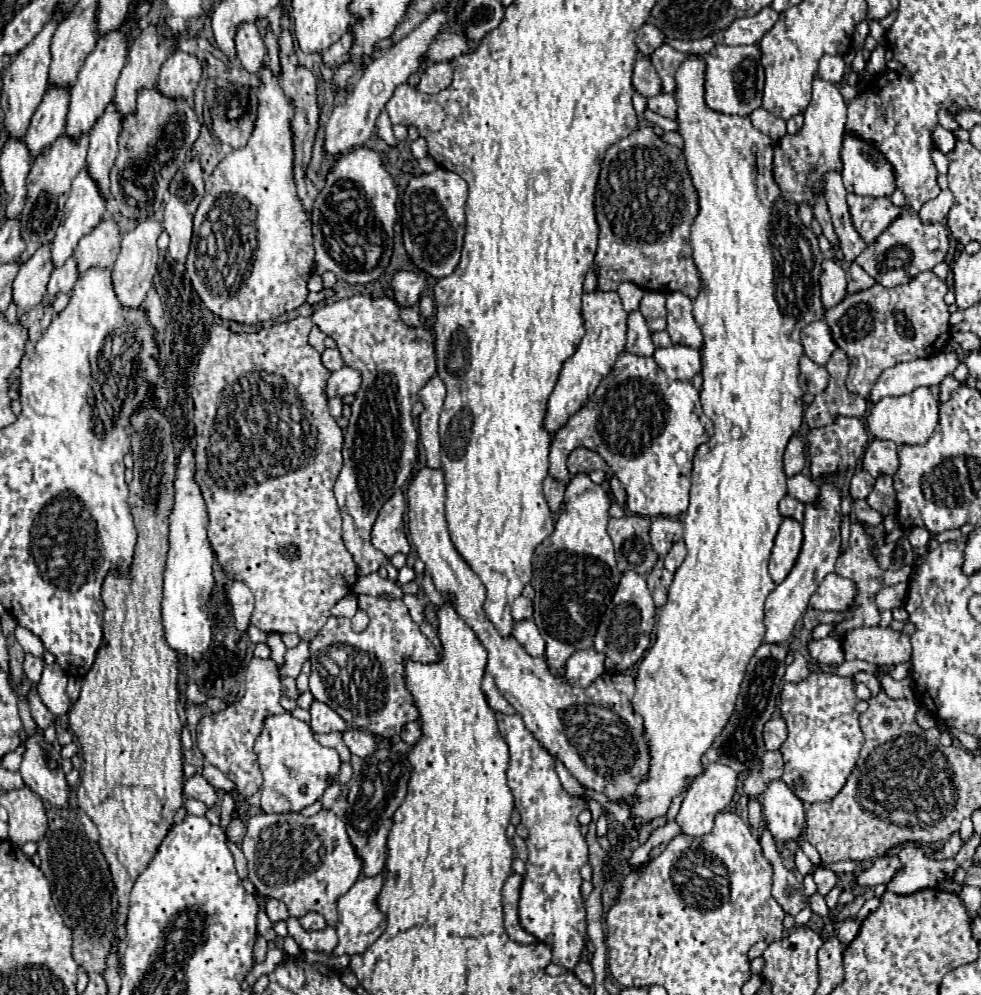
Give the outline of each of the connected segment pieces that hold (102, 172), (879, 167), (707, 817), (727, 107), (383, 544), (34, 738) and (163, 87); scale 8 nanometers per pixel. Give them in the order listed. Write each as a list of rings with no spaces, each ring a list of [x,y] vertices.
[[[112,100],[108,104],[108,108],[104,110],[104,114],[96,120],[94,128],[90,130],[90,148],[88,148],[88,172],[90,176],[98,182],[100,192],[104,194],[104,198],[110,196],[110,180],[108,180],[108,172],[114,164],[114,158],[118,154],[118,134],[120,134],[120,112],[116,108],[116,102]]]
[[[844,136],[842,178],[846,190],[858,196],[890,196],[896,188],[892,166],[884,156],[852,136]]]
[[[708,764],[706,770],[692,782],[692,786],[680,806],[680,812],[676,816],[676,822],[680,824],[682,832],[688,836],[708,834],[714,826],[714,816],[718,812],[722,812],[732,802],[732,796],[736,792],[736,784],[738,784],[738,774],[732,768],[728,768],[724,764]]]
[[[716,44],[706,56],[706,104],[724,114],[748,116],[762,106],[764,94],[764,66],[758,44],[752,46],[728,46]]]
[[[396,492],[378,512],[376,524],[372,528],[372,546],[384,556],[394,556],[398,552],[408,554],[410,544],[404,534],[404,512],[406,498],[402,492]]]
[[[36,728],[22,746],[24,754],[18,772],[22,774],[24,784],[52,806],[66,806],[70,790],[62,772],[60,750],[44,740],[42,728]]]
[[[176,50],[160,68],[158,90],[170,98],[194,98],[194,88],[202,76],[202,62],[182,50]]]

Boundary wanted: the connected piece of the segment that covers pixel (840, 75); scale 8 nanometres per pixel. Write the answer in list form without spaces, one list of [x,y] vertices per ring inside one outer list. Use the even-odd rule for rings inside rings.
[[[824,54],[820,58],[820,66],[818,66],[818,78],[824,78],[832,84],[840,84],[844,80],[844,72],[846,72],[846,64],[842,60],[842,56],[830,56]]]

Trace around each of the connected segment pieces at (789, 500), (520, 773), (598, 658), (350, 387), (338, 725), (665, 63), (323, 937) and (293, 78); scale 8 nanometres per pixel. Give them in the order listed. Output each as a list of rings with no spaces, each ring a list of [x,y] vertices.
[[[784,496],[780,500],[780,514],[782,516],[790,516],[790,518],[796,518],[798,522],[802,522],[802,516],[804,516],[804,504],[792,496]]]
[[[496,714],[498,730],[510,746],[508,786],[514,794],[516,810],[528,828],[528,862],[520,894],[520,924],[540,942],[552,944],[552,962],[572,970],[584,950],[586,906],[580,894],[580,868],[588,862],[588,844],[580,832],[578,814],[588,808],[586,800],[566,796],[552,756],[526,730],[518,714]]]
[[[596,648],[574,652],[566,662],[566,678],[572,686],[584,688],[602,676],[604,670],[604,652],[596,652]]]
[[[342,366],[340,370],[334,370],[332,376],[326,382],[326,396],[346,396],[346,394],[354,394],[360,386],[360,372],[348,366]]]
[[[314,700],[312,708],[310,708],[310,714],[312,714],[312,732],[320,732],[320,734],[326,734],[326,732],[346,732],[346,722],[342,720],[342,716],[338,712],[334,712],[330,706]]]
[[[662,44],[660,48],[656,48],[652,52],[650,60],[652,60],[658,76],[662,78],[662,92],[670,92],[672,94],[676,90],[674,72],[680,66],[682,58],[684,58],[684,54],[678,52],[678,50],[674,50],[674,48],[670,48],[668,44]]]
[[[288,918],[286,922],[288,922],[288,934],[298,942],[300,950],[318,950],[318,952],[332,954],[338,942],[334,928],[326,928],[320,932],[308,932],[302,928],[302,924],[296,918]]]
[[[282,14],[282,36],[280,36],[280,62],[282,62],[282,74],[280,74],[280,86],[284,90],[284,94],[288,96],[288,100],[294,102],[294,116],[292,116],[292,138],[294,138],[294,182],[296,182],[296,192],[298,198],[304,206],[306,212],[312,210],[314,200],[318,196],[318,190],[314,188],[314,184],[306,178],[306,166],[310,162],[310,154],[312,154],[312,142],[318,130],[318,104],[316,104],[316,78],[310,70],[302,68],[302,66],[292,66],[288,62],[288,54],[292,52],[292,36],[288,30],[288,14]]]

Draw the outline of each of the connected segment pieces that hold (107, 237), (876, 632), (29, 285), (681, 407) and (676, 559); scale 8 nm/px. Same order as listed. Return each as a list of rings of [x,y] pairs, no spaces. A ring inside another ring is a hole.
[[[112,216],[102,218],[100,224],[78,242],[78,248],[74,252],[78,260],[78,270],[84,272],[90,266],[112,266],[120,252],[120,236],[122,232],[118,222]]]
[[[858,628],[850,630],[842,642],[846,660],[864,660],[880,668],[896,666],[910,660],[910,638],[892,628]]]
[[[42,244],[22,266],[14,280],[14,302],[22,312],[28,312],[44,298],[50,274],[54,270],[50,244]]]
[[[622,352],[612,368],[612,372],[598,384],[596,392],[588,402],[568,418],[568,422],[554,434],[550,448],[550,474],[562,480],[562,470],[566,468],[566,458],[574,448],[590,448],[602,456],[608,464],[606,482],[616,476],[626,490],[626,510],[638,516],[670,516],[676,518],[688,508],[690,492],[690,470],[696,448],[702,442],[708,442],[714,434],[712,420],[702,412],[698,390],[688,380],[672,380],[656,366],[654,358],[636,356]],[[678,452],[684,452],[684,458],[676,458]]]
[[[680,540],[680,542],[676,542],[674,546],[672,546],[672,550],[664,556],[664,568],[668,570],[668,572],[676,572],[678,568],[680,568],[680,564],[684,562],[684,558],[686,558],[686,546],[684,546],[684,542]]]

